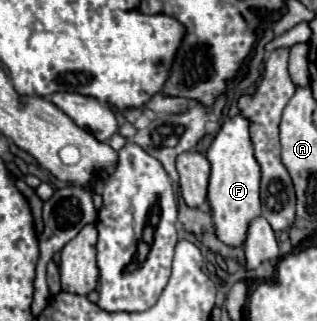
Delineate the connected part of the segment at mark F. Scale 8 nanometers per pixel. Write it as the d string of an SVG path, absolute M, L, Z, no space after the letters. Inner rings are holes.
M242 115L226 119L206 157L212 167L208 183L208 203L216 235L222 243L230 247L244 247L248 225L256 215L260 215L260 167L254 159L248 135L248 121Z

